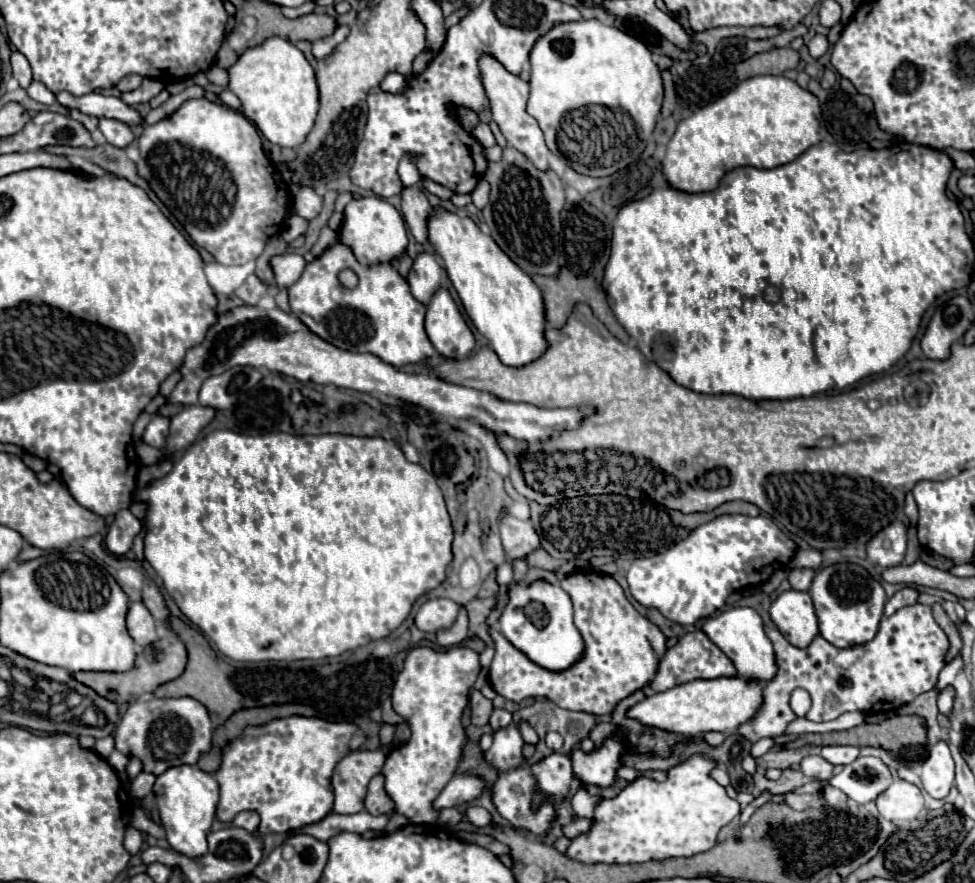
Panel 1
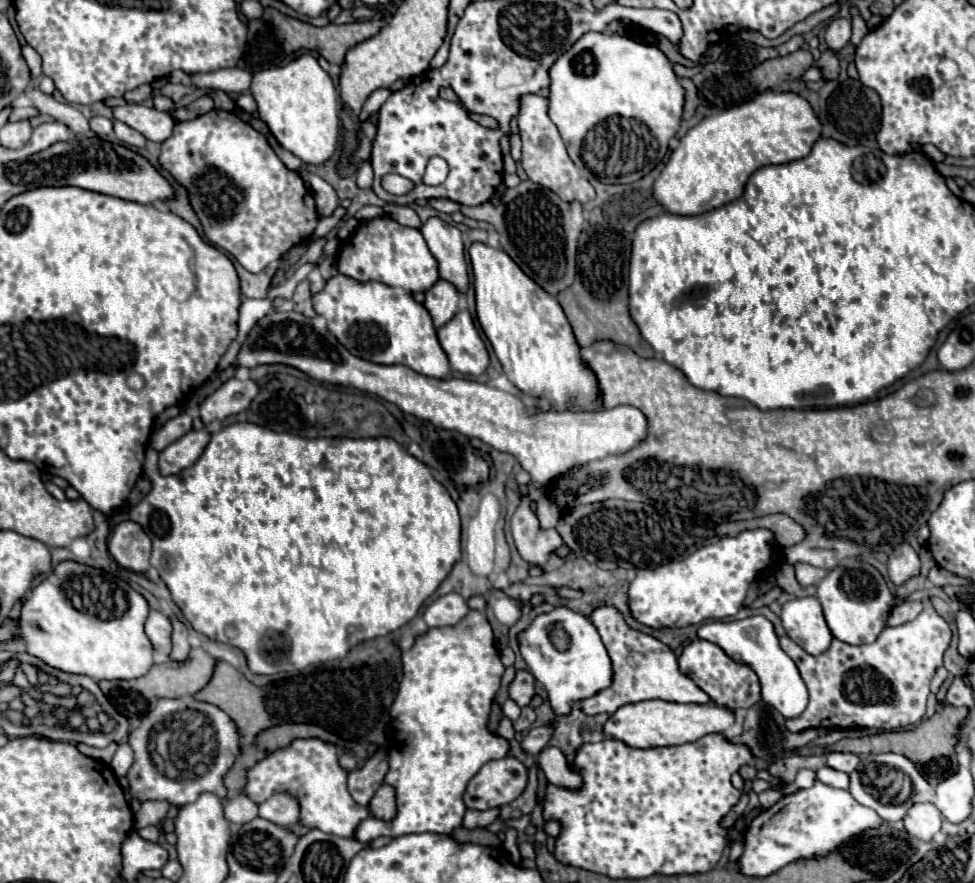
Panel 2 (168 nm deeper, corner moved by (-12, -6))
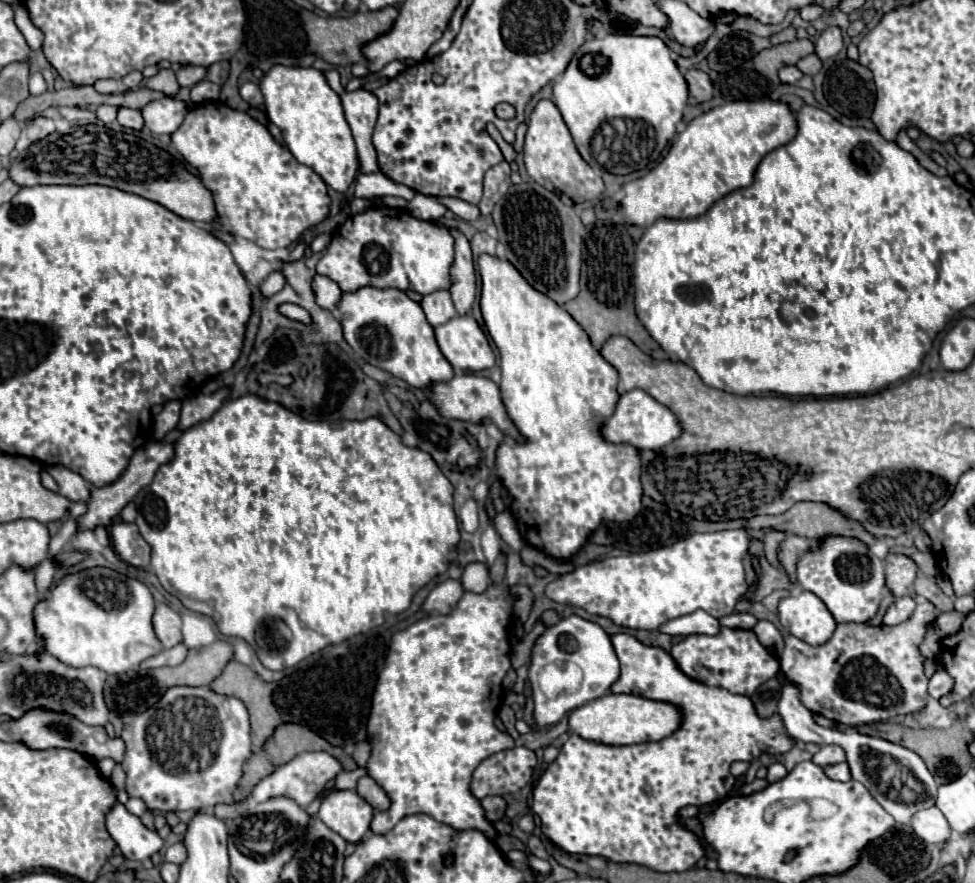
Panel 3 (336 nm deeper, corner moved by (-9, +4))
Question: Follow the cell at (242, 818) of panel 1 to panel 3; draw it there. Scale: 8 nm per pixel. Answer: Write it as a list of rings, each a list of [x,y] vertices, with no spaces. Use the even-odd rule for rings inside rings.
[[[318,751],[318,753],[300,753],[298,757],[294,757],[292,761],[288,761],[286,765],[278,767],[270,777],[262,779],[254,791],[252,791],[252,799],[254,801],[266,801],[270,797],[280,797],[280,795],[288,795],[288,797],[294,797],[294,801],[298,801],[298,805],[302,807],[308,807],[322,791],[324,787],[338,775],[340,771],[340,763],[324,753],[324,751]]]

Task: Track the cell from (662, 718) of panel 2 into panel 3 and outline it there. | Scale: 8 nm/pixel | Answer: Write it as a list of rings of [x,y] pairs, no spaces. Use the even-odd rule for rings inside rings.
[[[606,693],[604,697],[592,699],[570,711],[568,727],[572,733],[586,741],[602,745],[634,745],[644,741],[660,741],[662,737],[674,733],[674,729],[680,727],[680,713],[674,709],[674,705],[666,705],[662,701],[646,701],[644,697]]]

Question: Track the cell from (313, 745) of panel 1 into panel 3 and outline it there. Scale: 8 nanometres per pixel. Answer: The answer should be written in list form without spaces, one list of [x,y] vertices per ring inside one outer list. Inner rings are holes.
[[[356,791],[330,793],[318,811],[318,819],[348,843],[360,843],[370,829],[374,809]]]

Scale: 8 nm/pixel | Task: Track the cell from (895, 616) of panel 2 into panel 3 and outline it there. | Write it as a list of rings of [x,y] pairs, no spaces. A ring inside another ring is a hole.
[[[900,597],[900,599],[896,599],[892,605],[890,605],[890,609],[886,611],[886,615],[884,615],[884,625],[900,625],[900,623],[904,623],[904,621],[908,621],[910,619],[910,615],[914,613],[914,609],[916,609],[916,601],[912,599],[912,597]]]

